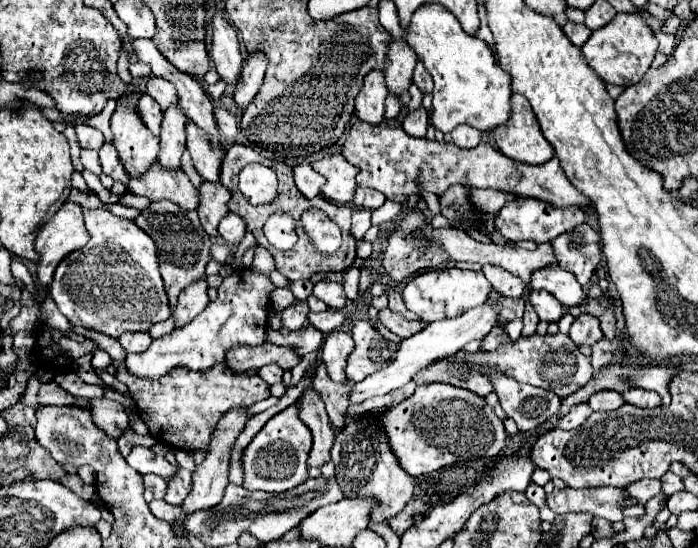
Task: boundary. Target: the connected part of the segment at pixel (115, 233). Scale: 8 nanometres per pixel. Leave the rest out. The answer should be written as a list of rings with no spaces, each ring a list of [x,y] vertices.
[[[107,207],[83,209],[89,243],[67,255],[53,275],[49,293],[59,311],[85,329],[119,337],[125,331],[149,331],[151,325],[171,315],[169,301],[159,275],[155,243],[135,221],[113,215]]]

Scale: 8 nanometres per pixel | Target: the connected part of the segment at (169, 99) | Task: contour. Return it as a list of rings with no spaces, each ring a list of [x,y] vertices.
[[[151,75],[147,79],[147,93],[161,105],[161,109],[165,111],[171,103],[177,103],[177,91],[171,83],[167,83],[165,79],[159,79],[155,75]]]

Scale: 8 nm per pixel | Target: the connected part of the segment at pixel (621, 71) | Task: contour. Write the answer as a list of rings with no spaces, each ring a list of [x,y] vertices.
[[[633,13],[615,15],[615,19],[611,23],[597,29],[587,39],[587,43],[581,47],[581,53],[587,61],[587,65],[591,65],[591,69],[605,83],[621,85],[621,87],[637,85],[643,79],[643,75],[647,73],[647,69],[653,63],[655,51],[657,51],[657,39],[655,39],[653,31],[639,15],[633,15]]]

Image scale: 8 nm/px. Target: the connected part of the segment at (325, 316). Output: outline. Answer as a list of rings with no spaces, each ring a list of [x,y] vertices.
[[[327,309],[323,313],[309,313],[309,321],[311,324],[319,329],[321,333],[329,333],[333,329],[337,329],[337,325],[341,327],[341,323],[345,321],[345,315],[341,311],[335,311],[335,309]]]

